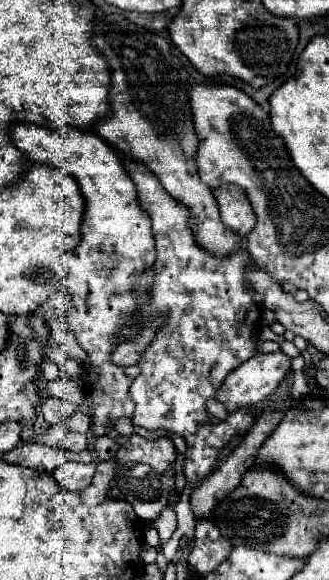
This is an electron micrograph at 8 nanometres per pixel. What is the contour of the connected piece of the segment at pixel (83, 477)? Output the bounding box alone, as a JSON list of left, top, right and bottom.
[54,461,98,491]

